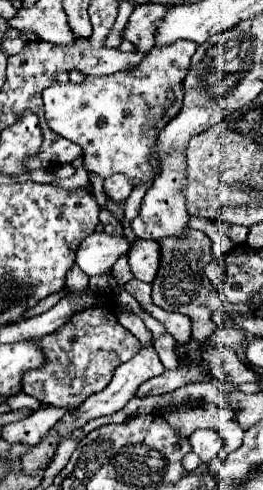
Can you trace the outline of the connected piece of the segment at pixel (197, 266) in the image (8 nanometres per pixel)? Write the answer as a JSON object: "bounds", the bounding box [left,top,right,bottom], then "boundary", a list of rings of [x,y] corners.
{"bounds":[153,228,221,340],"boundary":[[[187,228],[185,236],[167,236],[159,240],[161,246],[161,262],[157,276],[153,280],[153,302],[169,312],[185,314],[193,320],[193,334],[197,340],[205,340],[215,332],[215,322],[211,322],[211,314],[221,306],[221,294],[205,278],[203,266],[213,258],[211,240],[207,234]]]}

